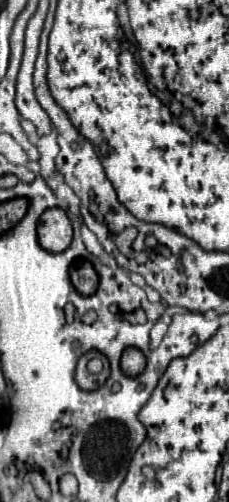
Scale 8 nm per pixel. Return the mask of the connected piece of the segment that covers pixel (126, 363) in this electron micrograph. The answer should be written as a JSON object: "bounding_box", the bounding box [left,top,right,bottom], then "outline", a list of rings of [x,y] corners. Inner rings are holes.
{"bounding_box":[121,348,147,378],"outline":[[[127,348],[121,356],[121,370],[129,378],[139,376],[145,370],[145,364],[147,364],[147,360],[145,360],[143,352],[137,348]]]}

